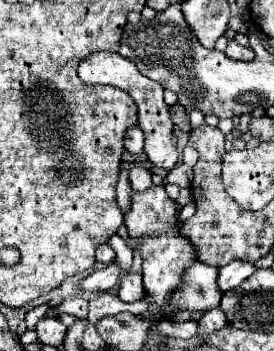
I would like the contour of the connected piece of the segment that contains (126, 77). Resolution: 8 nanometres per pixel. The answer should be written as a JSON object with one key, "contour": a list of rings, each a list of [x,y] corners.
{"contour":[[[98,51],[98,53],[92,53],[88,55],[80,67],[78,67],[78,75],[84,83],[88,85],[112,85],[112,87],[118,87],[118,89],[124,89],[132,99],[134,103],[138,105],[138,127],[144,131],[144,137],[146,137],[146,145],[144,145],[144,153],[148,155],[148,159],[156,165],[156,167],[162,167],[162,169],[172,169],[176,167],[178,163],[178,151],[172,143],[172,121],[170,121],[170,107],[166,105],[164,101],[164,87],[148,77],[144,77],[136,65],[114,53],[114,51]]]}

